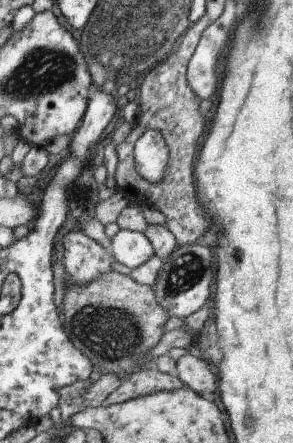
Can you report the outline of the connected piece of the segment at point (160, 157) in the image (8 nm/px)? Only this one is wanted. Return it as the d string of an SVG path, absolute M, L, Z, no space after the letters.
M145 130L133 145L133 164L135 164L135 172L151 182L157 184L163 180L165 176L165 166L167 166L167 146L163 137L157 130Z

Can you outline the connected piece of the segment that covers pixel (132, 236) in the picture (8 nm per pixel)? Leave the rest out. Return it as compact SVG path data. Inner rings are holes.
M119 229L110 240L110 256L130 270L141 266L154 255L149 240L141 232Z

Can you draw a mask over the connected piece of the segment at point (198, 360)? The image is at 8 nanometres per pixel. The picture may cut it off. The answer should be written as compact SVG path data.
M191 351L177 358L174 372L185 387L198 395L212 397L217 380L207 366L207 359L200 351Z

